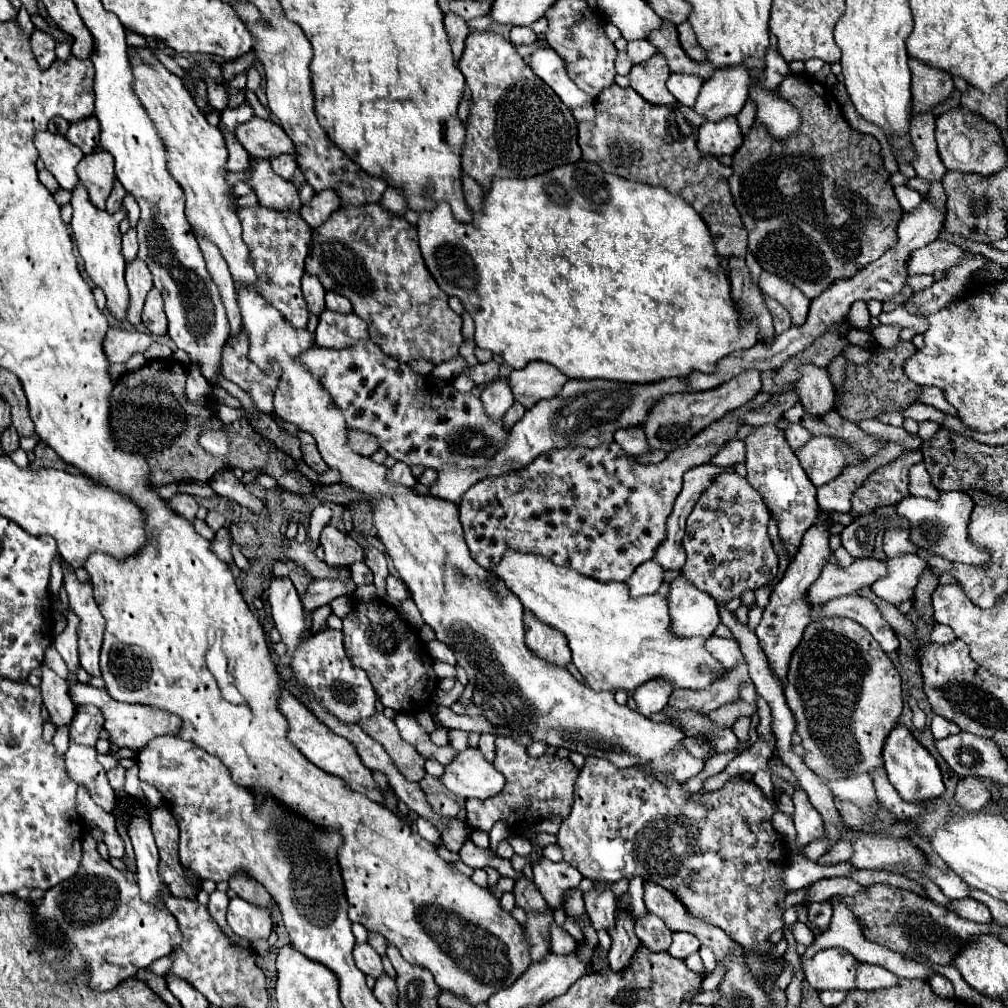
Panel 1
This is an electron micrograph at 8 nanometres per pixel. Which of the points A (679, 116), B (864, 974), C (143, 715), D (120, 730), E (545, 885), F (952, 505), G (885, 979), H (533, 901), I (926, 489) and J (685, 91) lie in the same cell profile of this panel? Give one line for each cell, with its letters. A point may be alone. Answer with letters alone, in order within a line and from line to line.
A
B G
C D
E
F
H
I
J

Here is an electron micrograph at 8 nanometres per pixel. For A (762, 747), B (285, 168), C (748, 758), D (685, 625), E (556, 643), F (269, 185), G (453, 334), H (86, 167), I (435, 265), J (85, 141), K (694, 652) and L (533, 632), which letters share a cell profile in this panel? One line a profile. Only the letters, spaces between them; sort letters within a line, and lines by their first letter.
A C
B
D
E L
F
G
H
I
J
K

